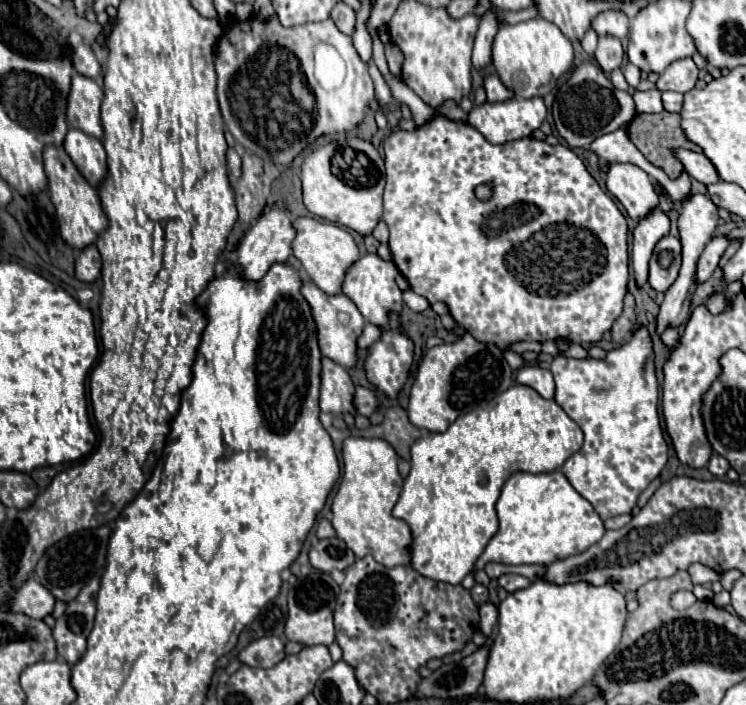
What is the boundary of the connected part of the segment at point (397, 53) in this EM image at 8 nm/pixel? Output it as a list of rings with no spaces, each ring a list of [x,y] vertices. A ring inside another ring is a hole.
[[[388,43],[388,45],[386,45],[386,59],[388,59],[388,67],[390,67],[390,71],[392,71],[394,75],[400,75],[404,55],[402,55],[402,51],[400,51],[394,43]]]

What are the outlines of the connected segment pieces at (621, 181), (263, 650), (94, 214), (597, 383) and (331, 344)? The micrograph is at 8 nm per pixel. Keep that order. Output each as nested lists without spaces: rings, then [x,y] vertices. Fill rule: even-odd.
[[[610,165],[606,173],[606,187],[634,221],[648,217],[658,207],[658,193],[654,191],[652,179],[636,165]]]
[[[260,637],[238,653],[238,661],[248,667],[272,667],[284,659],[284,643],[278,637]]]
[[[54,145],[46,147],[44,169],[48,175],[50,197],[52,197],[52,203],[56,207],[60,237],[64,239],[66,245],[70,245],[74,249],[86,249],[108,227],[108,219],[106,219],[106,213],[102,209],[98,191],[80,175],[80,171],[76,169],[76,165],[72,163],[72,159],[68,157],[68,153],[62,147],[54,147]]]
[[[638,327],[628,341],[606,353],[606,359],[570,359],[556,355],[550,371],[556,381],[556,403],[578,423],[584,433],[584,445],[564,465],[562,473],[570,485],[590,501],[596,513],[606,521],[614,515],[630,513],[640,493],[662,473],[668,445],[662,437],[658,419],[658,381],[654,367],[654,347],[646,327]]]
[[[312,281],[304,283],[304,297],[312,305],[312,315],[316,317],[318,343],[320,343],[322,355],[346,369],[356,367],[356,361],[358,361],[356,339],[362,335],[362,329],[364,329],[364,317],[358,311],[358,307],[344,293],[342,295],[326,295]]]

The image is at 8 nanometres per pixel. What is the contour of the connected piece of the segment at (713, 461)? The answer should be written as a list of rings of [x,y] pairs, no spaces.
[[[712,455],[710,457],[710,463],[708,463],[708,471],[712,473],[712,475],[716,475],[716,477],[724,477],[726,475],[726,471],[730,469],[730,463],[722,457],[722,455]]]

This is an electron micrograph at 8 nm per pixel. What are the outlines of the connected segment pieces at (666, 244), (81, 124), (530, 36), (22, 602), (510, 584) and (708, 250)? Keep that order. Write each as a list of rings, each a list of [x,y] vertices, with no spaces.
[[[666,235],[658,241],[650,259],[648,283],[656,291],[666,291],[678,277],[680,271],[680,239]]]
[[[80,73],[72,75],[72,93],[68,97],[68,125],[84,131],[96,139],[104,137],[100,121],[100,103],[104,99],[102,87]]]
[[[532,19],[516,25],[502,25],[492,45],[492,63],[500,77],[488,75],[484,79],[488,101],[506,101],[512,99],[514,93],[516,97],[544,97],[554,89],[556,81],[572,67],[572,59],[572,43],[550,21]]]
[[[30,579],[24,583],[24,587],[16,593],[12,601],[12,609],[34,617],[34,619],[44,619],[54,611],[56,597],[36,579]]]
[[[502,575],[502,577],[498,579],[498,583],[500,583],[500,587],[504,587],[508,593],[514,593],[514,591],[518,591],[518,589],[526,589],[532,581],[526,579],[526,577],[522,577],[522,575]]]
[[[714,237],[702,251],[702,255],[698,257],[698,263],[696,263],[696,281],[698,283],[704,283],[712,277],[714,269],[718,267],[718,261],[722,257],[722,253],[726,251],[730,239],[728,237]]]

